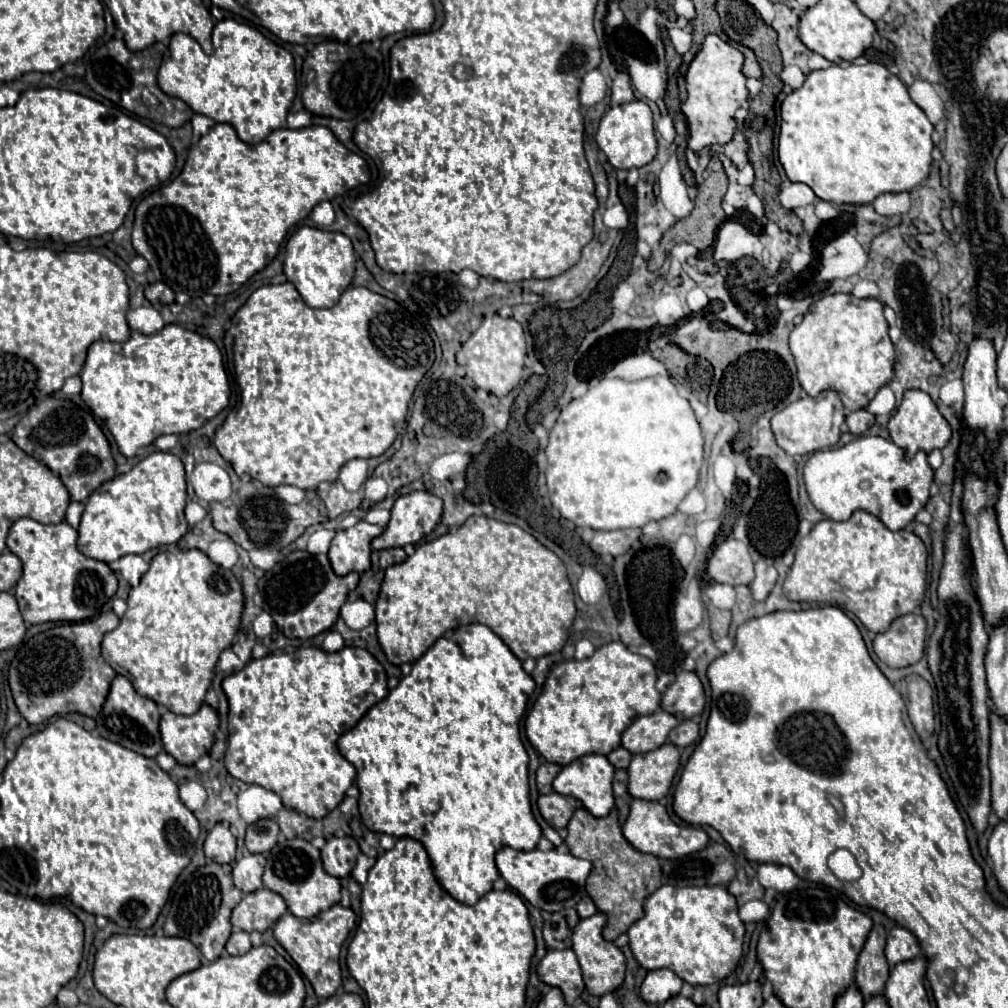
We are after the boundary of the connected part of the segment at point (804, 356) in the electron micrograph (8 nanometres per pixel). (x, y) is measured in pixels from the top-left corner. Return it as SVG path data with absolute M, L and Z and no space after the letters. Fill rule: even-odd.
M852 294L820 298L792 330L790 350L796 358L802 388L810 396L834 390L840 394L846 410L866 408L894 374L894 346L888 336L884 304L876 298L860 300Z

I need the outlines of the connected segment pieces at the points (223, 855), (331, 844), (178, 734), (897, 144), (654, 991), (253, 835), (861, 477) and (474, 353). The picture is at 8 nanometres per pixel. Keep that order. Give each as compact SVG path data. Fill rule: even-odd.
M216 824L204 840L204 854L208 860L214 860L218 864L234 862L234 856L236 856L234 834L224 824Z
M328 838L326 846L322 848L322 862L330 876L346 878L350 876L352 868L356 866L356 856L360 854L360 846L354 838Z
M202 704L202 708L196 714L180 716L174 712L166 712L160 720L160 736L164 750L176 758L178 764L194 764L200 756L208 754L214 744L214 732L218 730L218 714L208 704Z
M868 62L866 66L856 66L856 64L848 64L848 68L842 68L838 64L826 68L826 70L814 70L806 76L806 82L802 88L794 90L792 94L786 96L786 100L782 102L782 128L780 128L780 146L778 146L778 158L786 170L786 176L790 182L804 182L808 184L818 198L826 200L826 202L834 202L834 204L870 204L876 196L886 194L886 192L910 192L912 188L916 188L924 178L928 178L930 174L930 164L932 164L932 132L934 126L932 122L926 118L926 114L912 102L912 98L908 96L906 84L888 72L886 66L878 64L878 62Z
M652 970L642 984L642 998L652 1004L664 1004L664 1000L680 994L682 980L672 970Z
M258 820L256 824L250 824L246 830L246 848L254 854L268 852L278 842L280 828L274 820Z
M858 436L842 448L820 450L814 452L804 466L804 484L814 506L824 512L832 520L848 520L856 510L866 510L878 516L890 530L902 530L910 522L914 522L916 514L926 506L930 494L928 488L934 478L934 470L926 460L926 452L916 452L910 460L904 458L906 450L898 448L892 440L884 440L880 436Z
M498 314L484 318L482 326L462 344L456 360L466 370L466 376L474 380L478 388L488 390L494 396L506 396L514 390L522 378L526 356L526 338L522 324L514 318L502 318Z

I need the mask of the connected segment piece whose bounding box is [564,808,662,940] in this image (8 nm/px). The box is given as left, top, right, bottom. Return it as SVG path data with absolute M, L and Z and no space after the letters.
M578 808L566 830L568 836L564 842L568 844L570 852L576 858L586 858L594 864L586 880L586 892L594 900L596 908L608 916L608 924L602 932L604 938L616 940L644 916L644 900L662 886L662 870L658 858L652 854L642 854L628 844L628 840L622 836L618 810L612 810L606 818L594 818L586 808Z

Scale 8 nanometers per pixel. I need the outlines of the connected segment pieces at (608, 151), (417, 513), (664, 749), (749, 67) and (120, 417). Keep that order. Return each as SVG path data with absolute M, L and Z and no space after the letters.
M632 100L628 104L612 106L600 120L596 142L614 168L630 170L650 164L656 156L656 136L654 136L650 106L642 100Z
M410 492L400 496L392 506L392 518L376 540L374 550L402 548L406 544L418 544L438 524L442 516L442 500L430 492Z
M664 744L646 754L634 754L628 766L628 790L634 798L660 800L670 790L670 784L680 766L680 752L674 744Z
M740 44L740 52L746 56L746 62L744 62L744 74L746 74L748 78L762 78L762 70L760 70L760 66L758 66L756 54L754 54L750 48L742 46L742 44Z
M168 324L160 332L146 336L132 332L126 342L104 342L98 340L90 346L82 378L82 398L92 408L92 412L104 420L120 452L128 458L136 454L138 448L152 444L162 434L184 434L204 426L230 402L228 376L222 364L222 354L218 346L200 332L182 328L180 324Z

